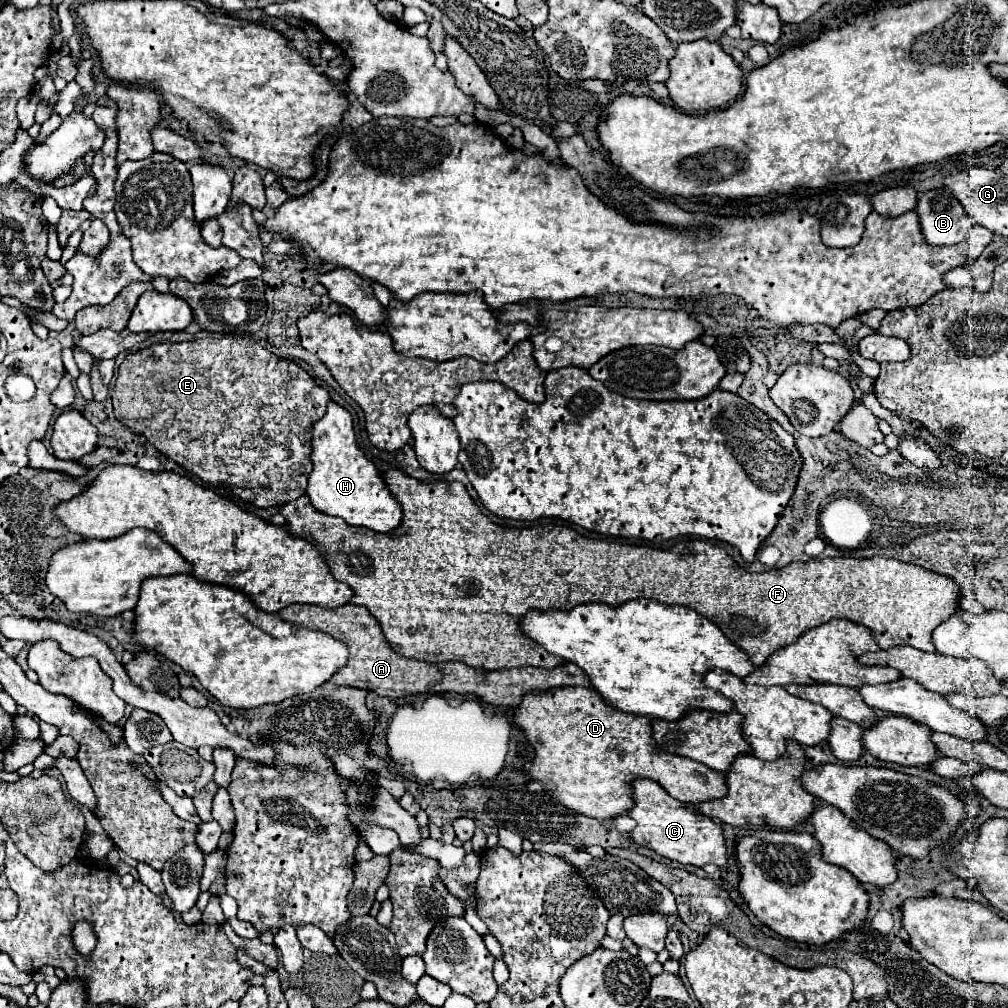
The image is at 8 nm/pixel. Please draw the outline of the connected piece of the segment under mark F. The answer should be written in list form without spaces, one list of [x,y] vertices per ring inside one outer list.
[[[389,469],[385,473],[385,483],[389,485],[391,493],[397,497],[397,501],[401,503],[403,507],[403,521],[401,525],[387,533],[387,535],[381,535],[381,533],[375,533],[367,527],[351,527],[347,525],[343,519],[339,517],[331,517],[331,515],[323,515],[321,511],[317,511],[311,503],[309,503],[309,497],[303,495],[283,507],[281,513],[285,515],[287,519],[287,525],[289,525],[289,531],[297,537],[303,537],[307,539],[309,543],[313,543],[319,553],[325,557],[327,565],[331,567],[333,575],[337,581],[343,581],[347,583],[351,589],[353,589],[353,599],[351,603],[355,605],[363,605],[371,611],[371,615],[379,621],[381,629],[383,629],[383,635],[385,639],[389,641],[391,649],[397,651],[399,655],[405,655],[405,657],[413,657],[413,659],[421,659],[421,661],[427,661],[427,663],[443,663],[443,661],[463,661],[467,663],[469,667],[475,667],[475,669],[485,669],[485,671],[501,671],[501,669],[511,669],[511,667],[525,667],[525,665],[531,665],[531,667],[543,667],[543,669],[555,669],[559,665],[563,665],[565,661],[557,655],[551,655],[547,653],[539,643],[535,643],[533,639],[529,639],[523,631],[521,631],[521,619],[525,617],[525,613],[529,613],[529,609],[539,609],[539,611],[549,611],[549,609],[561,609],[561,611],[567,611],[567,609],[573,609],[575,605],[581,605],[581,603],[605,603],[609,607],[617,607],[617,605],[623,605],[631,599],[655,599],[659,603],[669,603],[669,605],[683,605],[683,607],[691,607],[695,609],[697,613],[701,613],[703,617],[707,617],[709,621],[713,621],[717,627],[721,627],[721,631],[735,643],[739,645],[751,659],[753,665],[763,665],[763,661],[767,661],[775,651],[779,651],[781,647],[787,647],[791,643],[795,643],[807,629],[813,629],[817,625],[823,625],[827,623],[829,619],[851,619],[855,623],[861,623],[869,629],[873,629],[873,633],[877,635],[877,643],[881,649],[891,649],[891,647],[897,647],[897,645],[909,645],[909,647],[915,647],[915,649],[921,649],[921,651],[927,651],[927,653],[935,653],[935,647],[931,643],[931,633],[935,627],[939,627],[945,619],[949,619],[957,609],[959,609],[959,601],[961,601],[961,587],[949,579],[949,577],[943,577],[943,575],[937,575],[933,571],[927,571],[919,565],[913,565],[913,563],[903,563],[903,561],[897,561],[897,559],[887,559],[887,557],[871,557],[871,559],[853,559],[853,557],[835,557],[835,559],[809,559],[809,561],[793,561],[781,569],[773,567],[773,569],[767,569],[767,571],[761,571],[761,573],[749,573],[745,569],[741,569],[727,553],[723,547],[717,547],[713,543],[703,543],[701,539],[691,539],[691,541],[679,541],[673,545],[673,549],[661,549],[661,547],[649,547],[649,545],[625,545],[625,543],[615,543],[615,541],[605,541],[605,539],[591,539],[591,537],[585,537],[585,535],[579,535],[577,531],[573,531],[571,527],[563,527],[563,525],[537,525],[537,527],[527,527],[527,529],[511,529],[511,527],[501,527],[493,521],[489,521],[489,517],[485,517],[481,513],[481,509],[477,507],[477,503],[469,497],[467,489],[463,483],[459,481],[453,481],[453,483],[447,483],[447,481],[439,481],[439,483],[423,483],[423,481],[417,481],[413,477],[409,477],[407,473],[399,471],[399,469]]]

